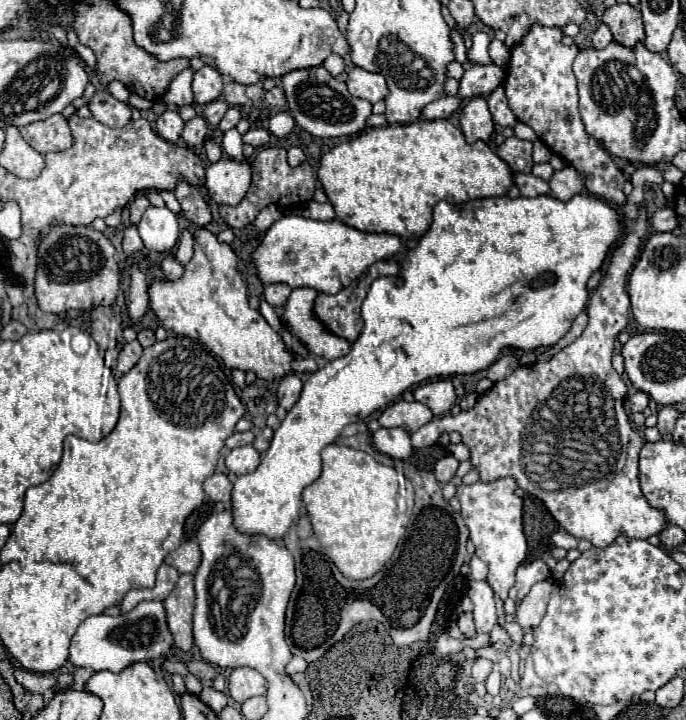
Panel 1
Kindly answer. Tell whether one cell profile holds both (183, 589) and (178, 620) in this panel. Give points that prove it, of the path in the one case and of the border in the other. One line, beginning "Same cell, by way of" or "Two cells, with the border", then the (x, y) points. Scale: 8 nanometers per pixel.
Same cell, by way of (180, 605)

